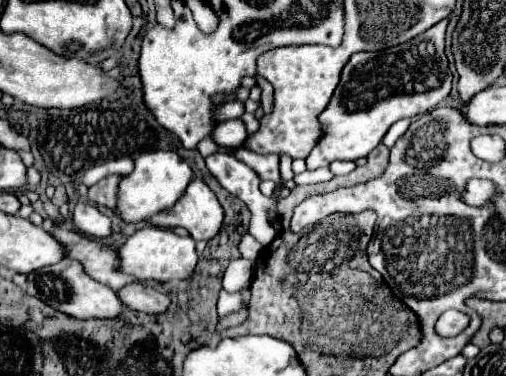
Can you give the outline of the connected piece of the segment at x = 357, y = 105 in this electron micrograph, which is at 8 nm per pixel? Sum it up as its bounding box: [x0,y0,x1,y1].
[306,20,452,170]

